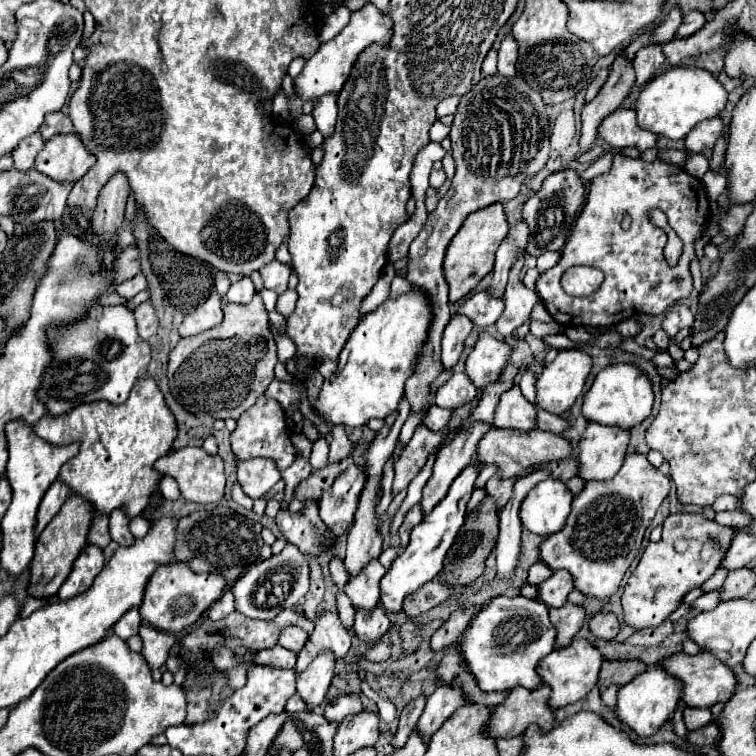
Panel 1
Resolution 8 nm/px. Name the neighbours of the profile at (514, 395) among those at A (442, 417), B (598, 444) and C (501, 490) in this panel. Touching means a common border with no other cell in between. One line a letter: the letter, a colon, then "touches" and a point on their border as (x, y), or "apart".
A: apart
B: apart
C: apart

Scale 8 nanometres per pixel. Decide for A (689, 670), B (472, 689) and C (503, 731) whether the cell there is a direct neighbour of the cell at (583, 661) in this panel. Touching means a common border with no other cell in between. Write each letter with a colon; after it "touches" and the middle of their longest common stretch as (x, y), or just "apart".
A: apart
B: apart
C: touches (550, 695)

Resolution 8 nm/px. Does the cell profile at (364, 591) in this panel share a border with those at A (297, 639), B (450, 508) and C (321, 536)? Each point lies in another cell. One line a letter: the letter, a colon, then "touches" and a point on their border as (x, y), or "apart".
A: apart
B: touches (379, 585)
C: apart

